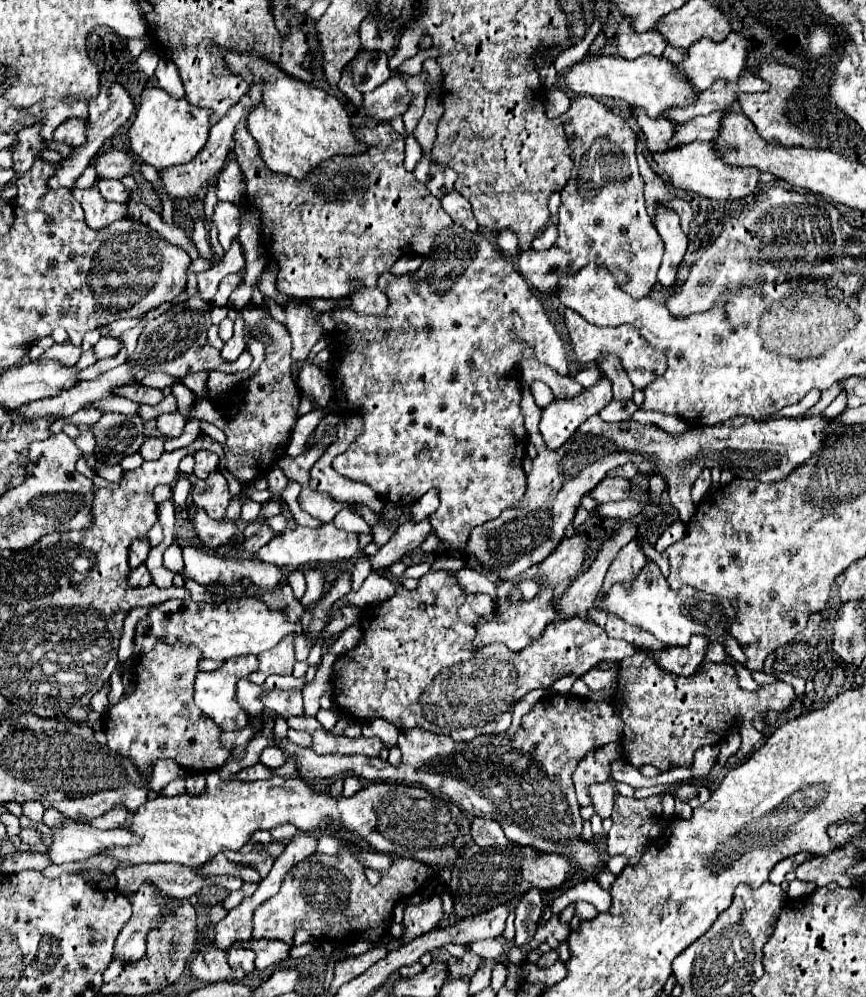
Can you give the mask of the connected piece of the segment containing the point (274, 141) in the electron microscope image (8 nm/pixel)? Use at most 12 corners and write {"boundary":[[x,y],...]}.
{"boundary":[[251,53],[231,69],[265,83],[247,129],[271,171],[305,179],[367,153],[337,97]]}

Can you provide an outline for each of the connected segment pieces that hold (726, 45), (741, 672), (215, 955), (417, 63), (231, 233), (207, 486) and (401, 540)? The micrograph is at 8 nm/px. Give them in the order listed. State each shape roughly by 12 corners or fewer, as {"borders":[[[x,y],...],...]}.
{"borders":[[[731,33],[699,39],[677,65],[697,91],[719,79],[735,83],[753,41]],[[735,663],[731,665],[737,667],[739,685],[745,689],[757,689],[759,685],[751,679],[743,665]],[[201,941],[189,973],[201,981],[239,981],[227,951]],[[435,47],[419,50],[412,58],[404,61],[398,71],[415,76],[422,70],[428,57],[438,57]],[[233,203],[215,207],[219,241],[227,251],[239,233],[239,209]],[[215,471],[193,487],[193,503],[223,519],[231,493]],[[429,519],[405,521],[371,557],[389,567],[433,531]]]}

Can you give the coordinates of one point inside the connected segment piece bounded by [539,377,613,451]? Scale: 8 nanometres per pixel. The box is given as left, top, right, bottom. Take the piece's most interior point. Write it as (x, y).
(561, 419)

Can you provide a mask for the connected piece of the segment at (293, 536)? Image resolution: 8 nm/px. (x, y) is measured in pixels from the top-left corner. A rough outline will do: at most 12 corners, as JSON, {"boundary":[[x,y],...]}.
{"boundary":[[297,527],[255,553],[285,567],[352,559],[359,535]]}

